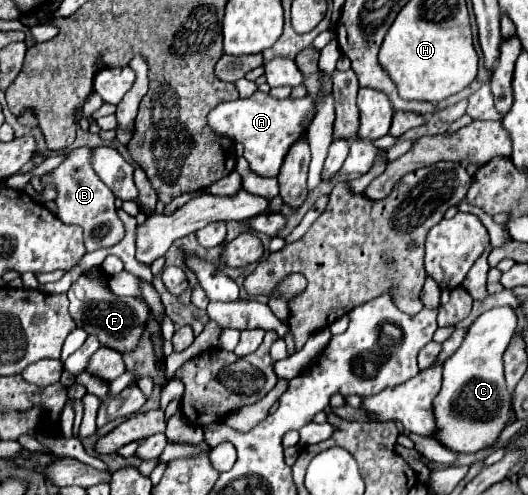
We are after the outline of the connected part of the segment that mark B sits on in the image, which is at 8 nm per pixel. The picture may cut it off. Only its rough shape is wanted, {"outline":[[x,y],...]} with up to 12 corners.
{"outline":[[89,148],[65,152],[39,178],[57,216],[83,228],[87,252],[125,228],[115,196],[89,166]]}

